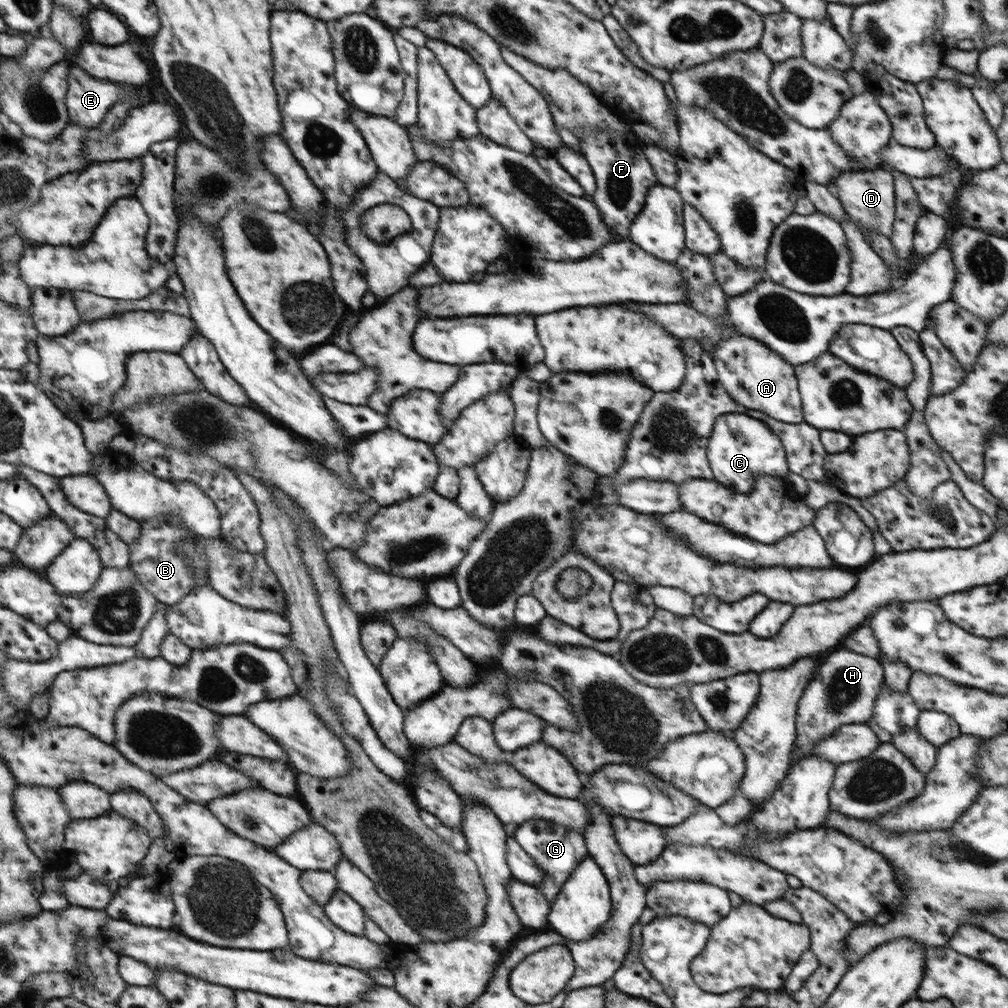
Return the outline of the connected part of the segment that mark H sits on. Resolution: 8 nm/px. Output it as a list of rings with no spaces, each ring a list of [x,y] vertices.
[[[844,646],[829,651],[801,696],[796,718],[797,746],[794,752],[800,756],[810,756],[822,739],[828,738],[842,726],[871,720],[884,682],[884,669],[879,658],[864,656]]]

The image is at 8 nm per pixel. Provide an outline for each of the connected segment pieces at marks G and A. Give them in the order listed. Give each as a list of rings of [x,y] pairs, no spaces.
[[[532,819],[528,823],[521,824],[517,832],[514,832],[513,837],[544,871],[544,882],[536,887],[550,904],[554,902],[555,896],[560,892],[570,875],[580,866],[581,860],[589,854],[584,833],[564,828],[561,824],[554,824],[546,820],[535,821]]]
[[[732,333],[719,340],[718,347],[713,348],[712,359],[721,383],[738,404],[787,424],[801,424],[805,421],[796,368],[770,350],[769,346],[755,338]]]

